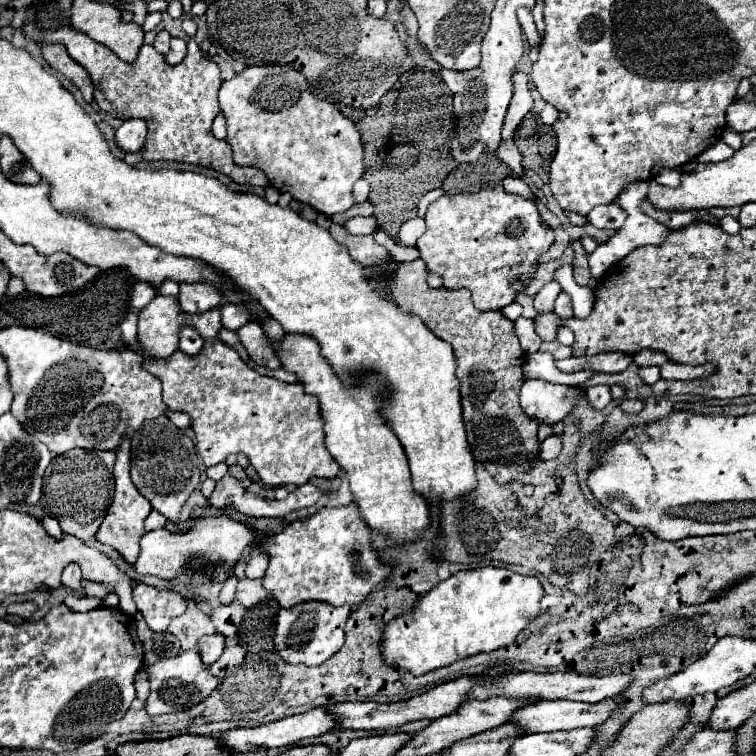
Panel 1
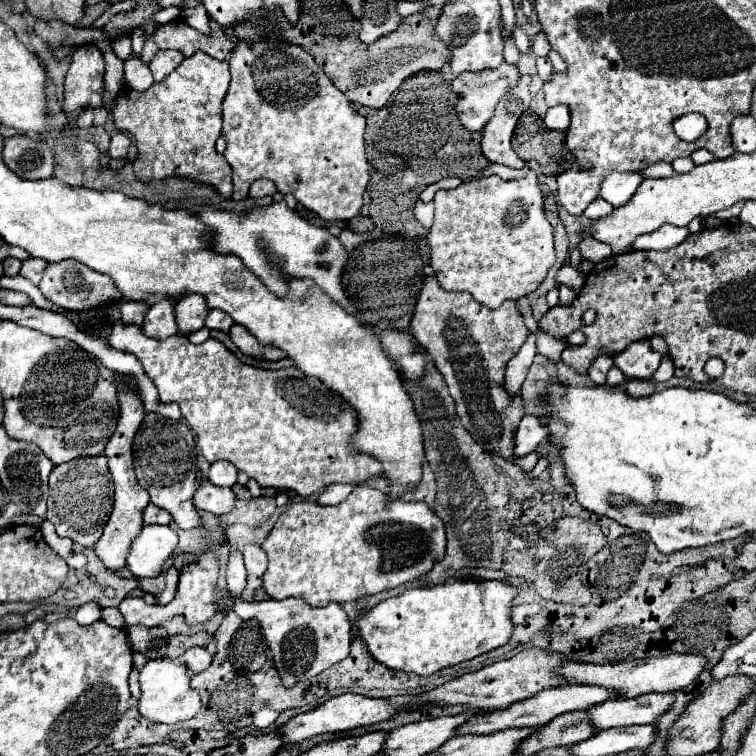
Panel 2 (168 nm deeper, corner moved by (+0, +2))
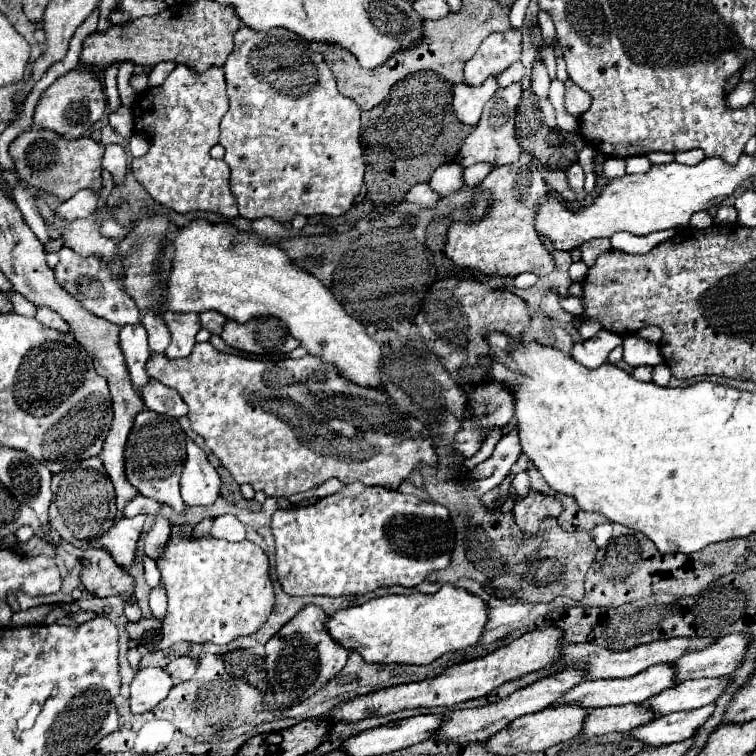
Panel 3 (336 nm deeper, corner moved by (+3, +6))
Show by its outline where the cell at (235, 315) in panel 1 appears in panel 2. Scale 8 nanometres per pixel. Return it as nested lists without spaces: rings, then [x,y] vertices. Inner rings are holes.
[[[210,310],[208,318],[206,318],[206,326],[208,326],[210,330],[216,328],[216,330],[222,330],[222,332],[228,332],[232,324],[234,324],[232,318],[230,318],[226,312],[220,312],[220,310]]]

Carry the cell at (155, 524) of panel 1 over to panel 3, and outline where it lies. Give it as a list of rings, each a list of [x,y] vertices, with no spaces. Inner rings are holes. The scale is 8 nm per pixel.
[[[137,494],[127,506],[125,506],[125,516],[127,518],[133,518],[137,514],[147,514],[147,516],[159,516],[159,510],[161,510],[161,504],[155,502],[155,500],[149,500],[141,494]]]

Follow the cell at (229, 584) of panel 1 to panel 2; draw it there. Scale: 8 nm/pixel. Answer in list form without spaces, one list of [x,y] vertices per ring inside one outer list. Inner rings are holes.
[[[358,484],[352,494],[336,506],[318,506],[316,502],[308,500],[288,504],[278,516],[270,536],[262,544],[270,558],[268,570],[264,574],[266,594],[274,600],[284,600],[290,596],[302,598],[312,606],[326,606],[330,602],[344,604],[362,596],[396,588],[430,572],[432,566],[444,558],[444,522],[424,502],[392,500],[392,504],[388,504],[384,496],[388,494],[366,484]]]

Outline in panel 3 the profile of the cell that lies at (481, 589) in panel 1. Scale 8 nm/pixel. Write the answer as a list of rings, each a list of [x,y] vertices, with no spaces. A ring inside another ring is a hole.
[[[441,586],[435,594],[387,594],[361,606],[341,610],[327,622],[329,634],[347,650],[355,650],[365,662],[425,666],[445,652],[475,646],[485,632],[489,604],[465,588]]]

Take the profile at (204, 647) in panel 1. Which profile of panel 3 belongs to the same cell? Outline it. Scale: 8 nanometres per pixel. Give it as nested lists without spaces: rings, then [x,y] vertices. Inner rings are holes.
[[[177,656],[167,664],[165,670],[177,680],[189,680],[189,678],[193,678],[193,674],[197,670],[197,662],[199,660],[189,658],[189,656]]]

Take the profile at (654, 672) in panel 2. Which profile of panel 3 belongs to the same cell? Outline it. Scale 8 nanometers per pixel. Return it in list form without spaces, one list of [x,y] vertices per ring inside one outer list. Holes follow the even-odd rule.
[[[731,634],[715,640],[713,644],[697,650],[685,652],[673,662],[673,672],[677,682],[697,680],[697,678],[721,678],[731,674],[743,660],[747,648],[745,634]]]

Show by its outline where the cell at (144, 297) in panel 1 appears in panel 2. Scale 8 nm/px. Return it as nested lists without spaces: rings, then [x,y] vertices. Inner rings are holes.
[[[124,302],[120,312],[122,312],[122,322],[124,324],[138,324],[138,326],[142,326],[144,316],[148,312],[148,304],[144,304],[144,302]]]

